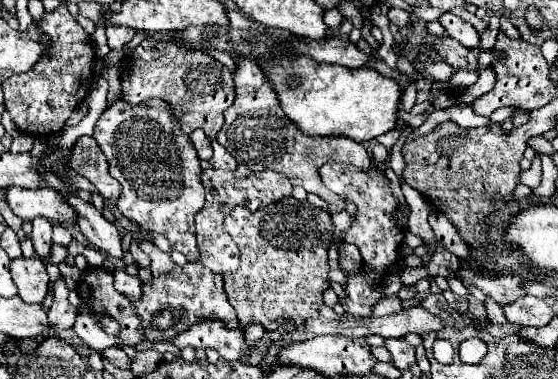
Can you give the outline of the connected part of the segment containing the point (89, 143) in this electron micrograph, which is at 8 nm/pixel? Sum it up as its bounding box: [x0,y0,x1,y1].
[70,136,122,202]

